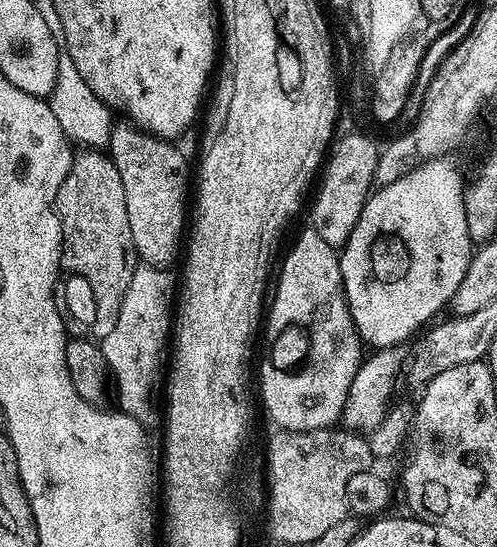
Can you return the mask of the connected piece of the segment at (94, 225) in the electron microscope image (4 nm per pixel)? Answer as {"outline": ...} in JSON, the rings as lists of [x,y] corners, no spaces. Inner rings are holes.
{"outline":[[[79,150],[74,153],[71,175],[65,178],[57,194],[55,211],[59,213],[59,221],[63,227],[62,267],[68,273],[85,278],[85,282],[93,286],[97,314],[90,322],[89,331],[92,332],[90,335],[95,338],[108,336],[113,326],[117,326],[119,307],[125,298],[125,290],[129,290],[129,282],[137,267],[137,257],[133,238],[129,234],[129,210],[125,210],[125,186],[121,182],[121,174],[117,174],[117,166],[113,166],[106,151]]]}

